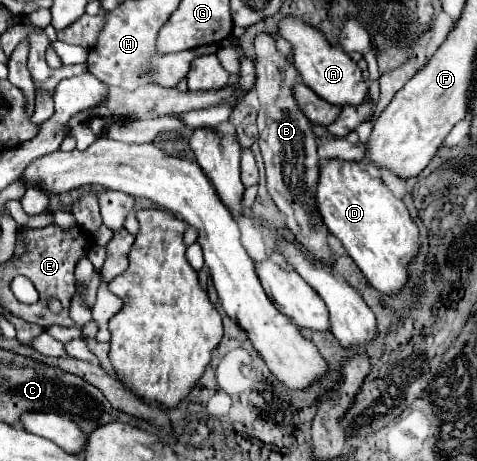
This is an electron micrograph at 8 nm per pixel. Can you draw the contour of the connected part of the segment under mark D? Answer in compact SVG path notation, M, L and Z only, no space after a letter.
M330 159L320 167L320 179L318 179L318 193L316 193L318 209L322 219L326 221L326 227L334 237L340 239L344 245L346 253L354 259L354 263L360 267L368 283L380 291L382 295L398 295L400 289L408 283L410 279L410 263L420 251L420 241L418 241L418 227L410 219L406 205L396 199L386 183L380 179L372 179L358 163L340 163L338 159Z

